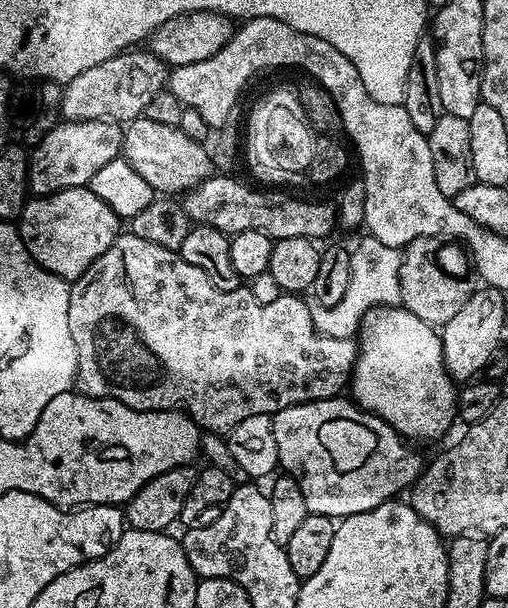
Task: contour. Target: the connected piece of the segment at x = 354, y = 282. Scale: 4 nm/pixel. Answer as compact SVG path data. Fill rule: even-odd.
M366 235L358 246L353 246L350 254L352 276L349 279L348 291L336 307L326 309L323 305L310 305L310 314L318 333L330 338L353 338L360 329L360 322L375 307L398 307L400 299L400 263L402 249L380 243L380 239Z

